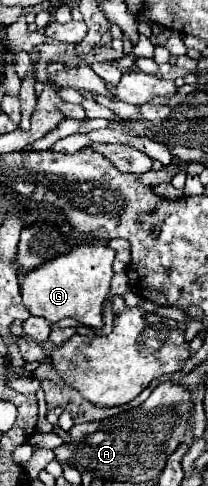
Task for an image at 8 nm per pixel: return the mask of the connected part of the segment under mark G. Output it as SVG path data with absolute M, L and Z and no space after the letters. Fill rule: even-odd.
M78 246L70 254L58 256L56 260L30 270L20 286L22 302L30 314L42 316L50 322L74 318L86 326L102 328L102 304L110 292L110 280L114 276L112 260L114 250L110 246Z

